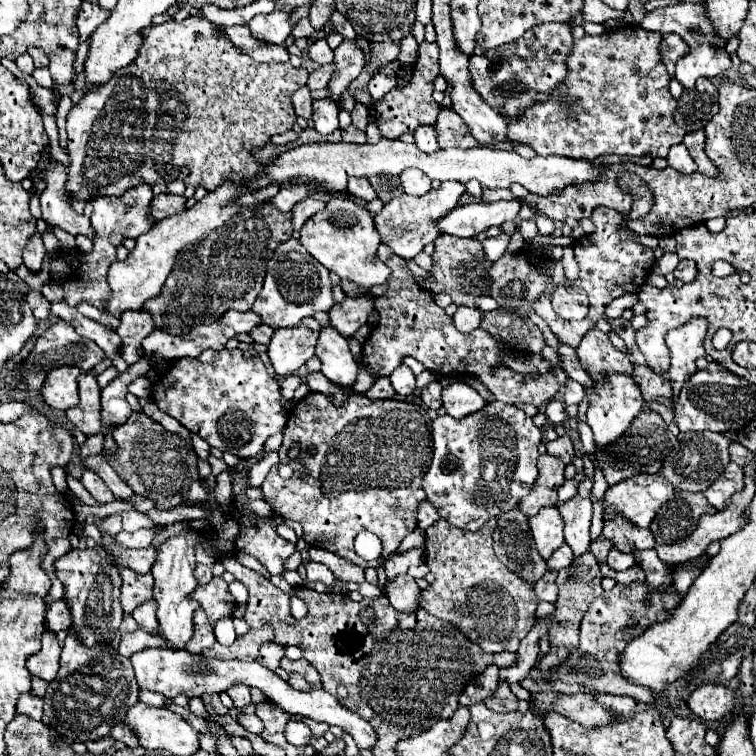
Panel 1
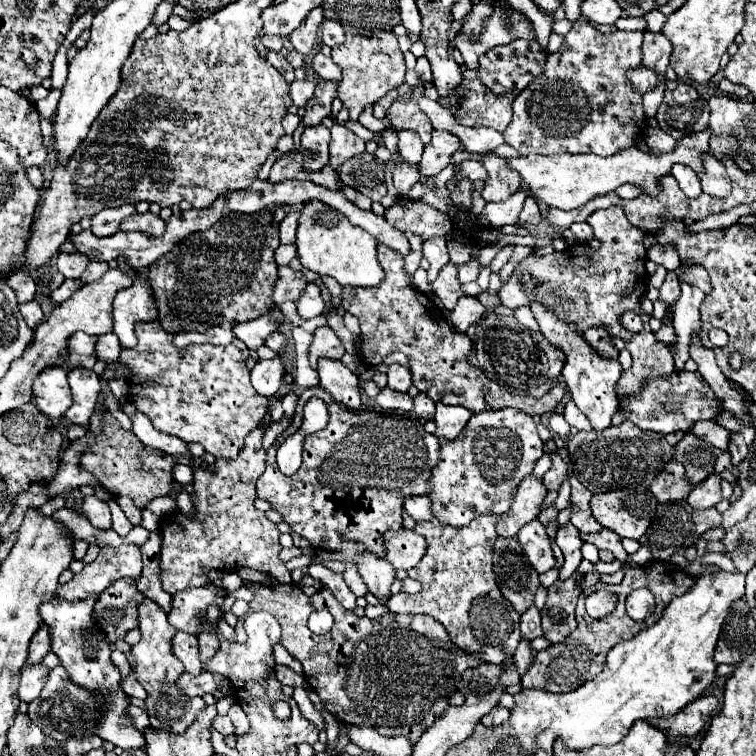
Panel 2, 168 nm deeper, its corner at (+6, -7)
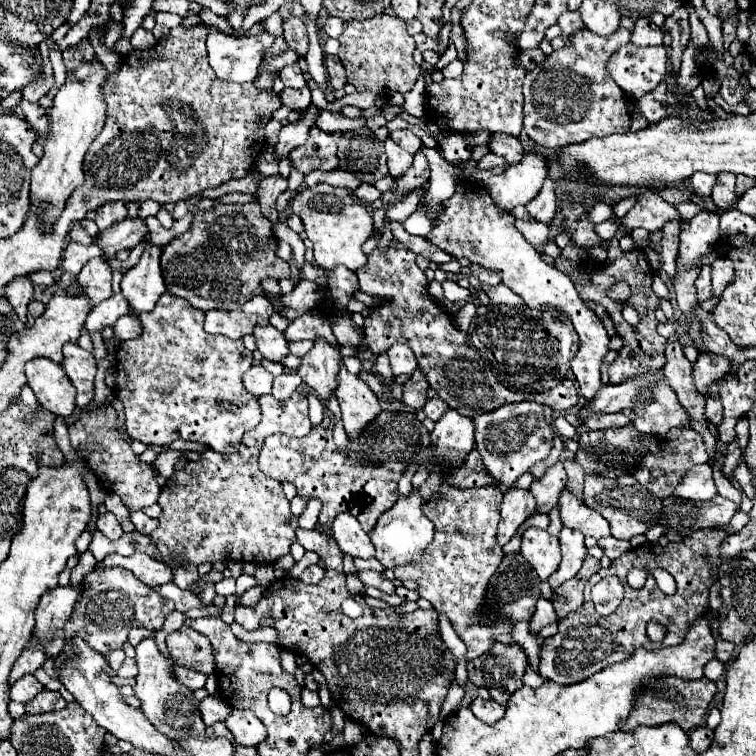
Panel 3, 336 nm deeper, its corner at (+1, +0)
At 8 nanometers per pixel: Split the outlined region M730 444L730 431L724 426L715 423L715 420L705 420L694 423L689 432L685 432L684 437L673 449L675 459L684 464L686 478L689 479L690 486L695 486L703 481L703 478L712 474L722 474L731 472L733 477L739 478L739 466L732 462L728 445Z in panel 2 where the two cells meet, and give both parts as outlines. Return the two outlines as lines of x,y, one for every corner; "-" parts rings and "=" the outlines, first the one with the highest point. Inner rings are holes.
705,420
694,423
689,433
722,451
727,451
730,444
730,431
715,423
715,420
=
685,432
684,437
673,449
675,459
684,464
690,486
702,482
705,476
722,474
724,471
731,472
733,477
739,478
739,466
732,462
728,450
717,449
692,433

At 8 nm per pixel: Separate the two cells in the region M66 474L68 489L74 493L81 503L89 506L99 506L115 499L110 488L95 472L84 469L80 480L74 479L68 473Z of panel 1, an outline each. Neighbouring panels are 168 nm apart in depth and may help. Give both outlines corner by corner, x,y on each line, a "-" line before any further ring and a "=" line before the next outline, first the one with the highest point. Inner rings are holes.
84,469
79,481
84,484
84,488
90,492
100,505
107,504
107,502
112,502
115,499
110,488
106,486
104,480
98,474
95,474
95,472
=
66,473
67,487
74,493
81,503
89,506
99,506
99,502
84,488
84,484
77,479
74,479
70,474

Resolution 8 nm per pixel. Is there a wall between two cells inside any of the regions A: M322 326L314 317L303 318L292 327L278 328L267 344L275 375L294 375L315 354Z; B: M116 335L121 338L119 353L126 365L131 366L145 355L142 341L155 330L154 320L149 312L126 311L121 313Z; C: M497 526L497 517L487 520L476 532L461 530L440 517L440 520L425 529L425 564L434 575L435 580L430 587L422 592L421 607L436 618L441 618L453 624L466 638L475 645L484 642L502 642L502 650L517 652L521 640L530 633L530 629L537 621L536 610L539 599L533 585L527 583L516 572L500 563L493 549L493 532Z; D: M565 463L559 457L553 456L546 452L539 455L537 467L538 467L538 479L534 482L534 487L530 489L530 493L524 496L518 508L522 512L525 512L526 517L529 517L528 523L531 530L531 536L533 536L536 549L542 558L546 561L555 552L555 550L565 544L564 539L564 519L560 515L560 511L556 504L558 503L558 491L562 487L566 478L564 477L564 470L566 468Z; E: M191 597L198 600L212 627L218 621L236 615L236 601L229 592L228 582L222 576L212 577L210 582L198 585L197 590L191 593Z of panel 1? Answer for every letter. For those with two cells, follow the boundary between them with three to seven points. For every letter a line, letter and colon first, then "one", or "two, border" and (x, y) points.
A: one
B: one
C: one
D: two, border (555, 507), (553, 505), (541, 507), (529, 517)
E: one

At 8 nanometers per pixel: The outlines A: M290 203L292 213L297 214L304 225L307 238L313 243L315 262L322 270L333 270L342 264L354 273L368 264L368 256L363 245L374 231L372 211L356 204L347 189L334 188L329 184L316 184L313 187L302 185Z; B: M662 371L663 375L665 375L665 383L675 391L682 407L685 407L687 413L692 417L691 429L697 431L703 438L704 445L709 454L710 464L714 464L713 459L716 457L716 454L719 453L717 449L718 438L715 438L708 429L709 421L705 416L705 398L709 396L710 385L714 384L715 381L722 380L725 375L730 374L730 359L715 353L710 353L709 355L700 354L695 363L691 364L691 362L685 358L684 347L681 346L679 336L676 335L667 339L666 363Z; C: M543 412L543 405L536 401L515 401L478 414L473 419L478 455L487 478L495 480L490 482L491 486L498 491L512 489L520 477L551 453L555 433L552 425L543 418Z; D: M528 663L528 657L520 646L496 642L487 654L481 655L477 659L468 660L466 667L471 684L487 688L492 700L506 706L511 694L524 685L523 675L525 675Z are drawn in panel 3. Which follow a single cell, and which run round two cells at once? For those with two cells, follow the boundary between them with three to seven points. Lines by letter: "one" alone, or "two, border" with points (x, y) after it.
A: one
B: two, border (694, 364), (691, 368), (693, 386), (704, 398)
C: one
D: one

